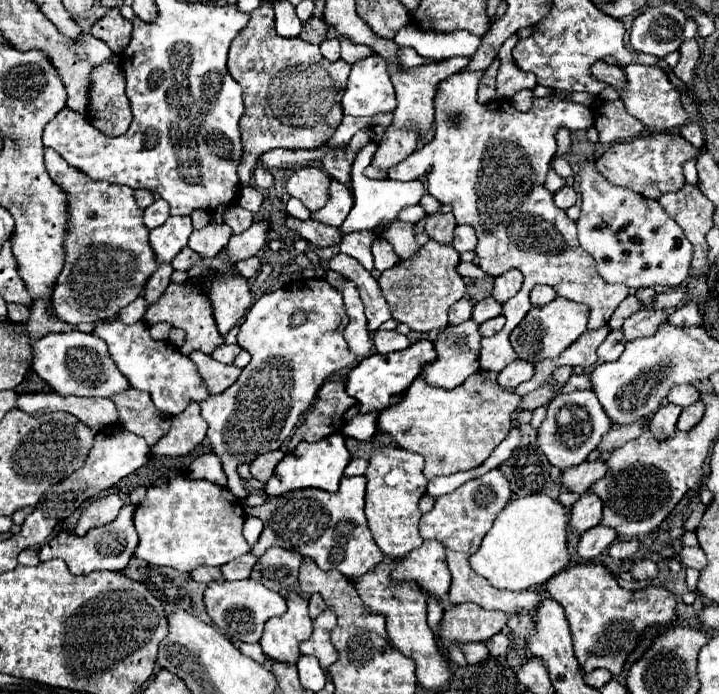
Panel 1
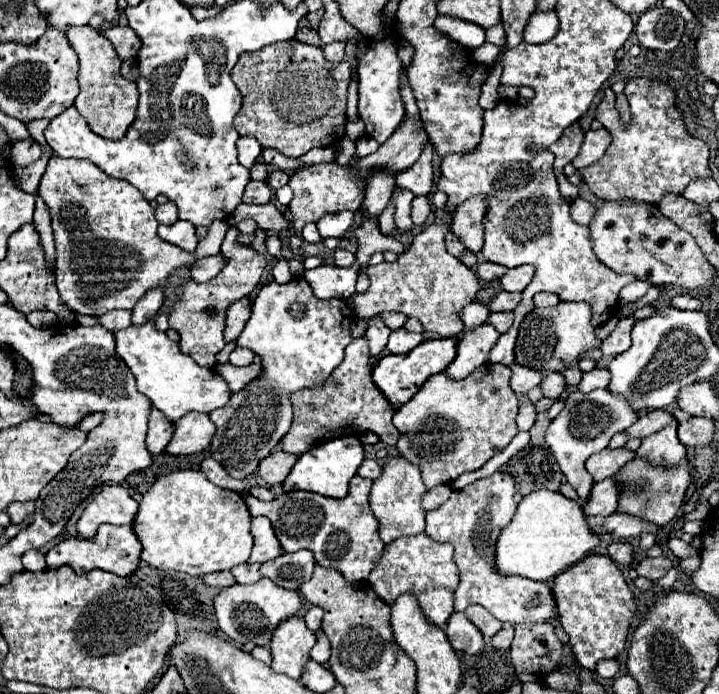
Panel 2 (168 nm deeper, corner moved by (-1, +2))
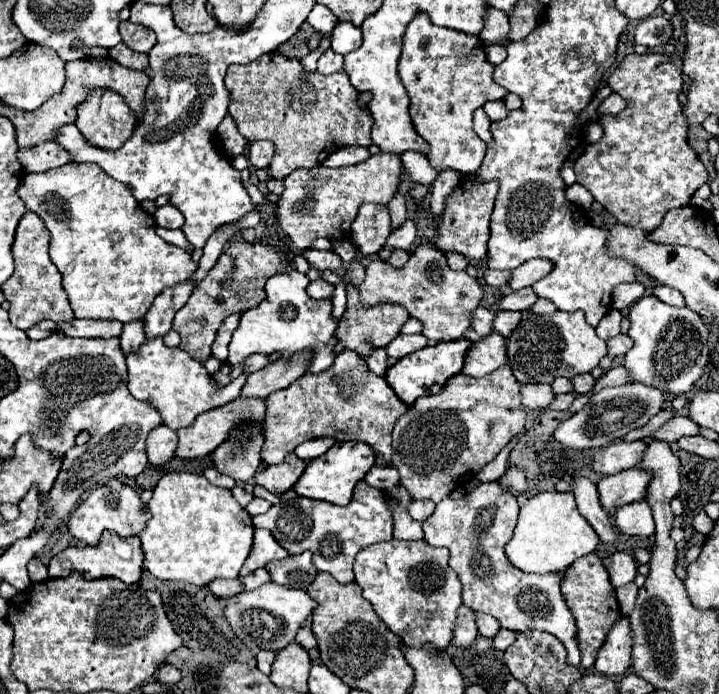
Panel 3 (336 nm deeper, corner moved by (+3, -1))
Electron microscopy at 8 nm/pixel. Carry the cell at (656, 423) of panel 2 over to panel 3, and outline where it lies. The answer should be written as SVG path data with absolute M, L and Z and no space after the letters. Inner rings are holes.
M677 415L677 417L671 419L667 425L663 425L659 431L655 431L653 437L655 437L655 439L661 439L661 441L675 443L675 441L679 441L681 437L699 435L699 429L701 429L701 427L699 427L691 417Z

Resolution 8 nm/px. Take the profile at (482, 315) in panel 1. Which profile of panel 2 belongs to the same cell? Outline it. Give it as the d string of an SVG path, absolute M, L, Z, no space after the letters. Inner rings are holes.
M499 292L491 302L489 302L489 312L507 312L513 310L521 300L521 294L509 294L509 292Z

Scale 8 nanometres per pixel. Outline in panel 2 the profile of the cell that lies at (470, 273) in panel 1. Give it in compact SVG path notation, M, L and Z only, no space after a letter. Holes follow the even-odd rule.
M479 262L477 268L475 268L475 272L477 272L477 276L481 280L493 282L493 280L499 280L507 272L507 268L499 266L499 264L493 264L493 262Z

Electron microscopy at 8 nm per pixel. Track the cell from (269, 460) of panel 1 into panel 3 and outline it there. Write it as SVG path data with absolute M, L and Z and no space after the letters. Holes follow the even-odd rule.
M295 453L287 455L283 463L279 465L269 465L265 469L261 469L255 475L255 483L265 487L267 491L275 493L275 495L283 495L285 491L293 489L293 485L299 481L299 477L303 475L307 463L301 461Z

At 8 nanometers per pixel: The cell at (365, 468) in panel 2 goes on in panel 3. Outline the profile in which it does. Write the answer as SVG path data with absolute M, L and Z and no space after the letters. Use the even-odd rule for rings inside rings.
M375 465L367 477L365 477L365 483L371 485L371 487L377 487L381 491L385 489L391 489L395 485L399 485L399 471L391 465Z

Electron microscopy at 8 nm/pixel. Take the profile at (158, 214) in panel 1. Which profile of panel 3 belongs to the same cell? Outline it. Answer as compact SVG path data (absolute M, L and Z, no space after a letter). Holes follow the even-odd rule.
M167 203L163 207L157 207L153 217L155 217L155 223L159 227L165 227L165 229L181 229L183 223L185 223L183 213L175 205L171 205L171 203Z

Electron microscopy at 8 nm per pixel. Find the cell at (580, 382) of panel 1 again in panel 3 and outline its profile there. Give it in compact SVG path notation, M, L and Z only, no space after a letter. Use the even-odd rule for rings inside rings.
M617 365L617 367L613 367L613 369L609 369L601 379L597 379L597 383L595 383L595 393L597 391L601 391L603 387L611 387L611 385L623 385L623 383L629 383L631 379L629 379L629 373L627 373L627 369L623 367L623 365Z

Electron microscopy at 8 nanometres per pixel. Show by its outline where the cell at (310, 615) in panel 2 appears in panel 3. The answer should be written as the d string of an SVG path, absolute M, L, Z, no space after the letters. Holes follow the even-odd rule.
M303 627L303 629L299 631L299 635L295 637L295 643L297 643L297 645L301 645L305 651L311 651L311 649L315 649L315 647L317 647L315 635L313 635L313 631L311 631L309 627Z

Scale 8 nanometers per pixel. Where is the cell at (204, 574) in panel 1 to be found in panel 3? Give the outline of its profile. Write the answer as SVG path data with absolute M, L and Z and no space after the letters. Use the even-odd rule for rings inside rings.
M215 579L211 585L209 585L209 589L213 591L213 595L217 595L217 597L233 597L233 595L239 595L245 587L243 587L243 583L239 581L239 579L231 579L231 581L227 581L227 579Z

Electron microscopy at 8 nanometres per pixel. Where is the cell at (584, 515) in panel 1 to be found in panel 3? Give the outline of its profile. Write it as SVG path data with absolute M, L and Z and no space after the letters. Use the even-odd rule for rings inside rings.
M637 467L603 477L597 483L603 507L607 511L611 511L621 505L643 499L647 495L647 485L649 485L651 477L653 477L651 471L643 471Z

